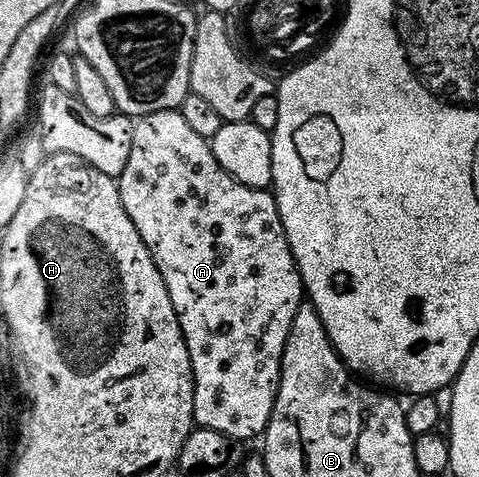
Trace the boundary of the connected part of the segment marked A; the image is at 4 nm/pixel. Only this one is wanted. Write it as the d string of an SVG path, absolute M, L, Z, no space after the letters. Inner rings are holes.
M180 108L155 111L134 120L131 131L131 155L127 155L127 167L123 167L121 176L117 178L117 186L119 199L123 199L123 211L127 211L131 223L135 223L135 231L139 231L139 239L143 239L147 251L151 251L151 259L155 267L159 267L159 275L163 275L167 295L171 295L171 307L175 307L175 315L179 319L179 327L187 343L187 355L191 359L193 372L194 422L202 429L219 431L242 443L248 442L248 437L260 438L271 417L271 407L275 403L275 395L279 387L283 343L287 343L287 331L291 331L291 319L295 319L295 311L303 303L301 276L289 250L287 235L283 231L283 223L272 192L269 189L252 189L239 183L231 175L227 175L227 171L219 167L207 138L197 134L184 121Z

